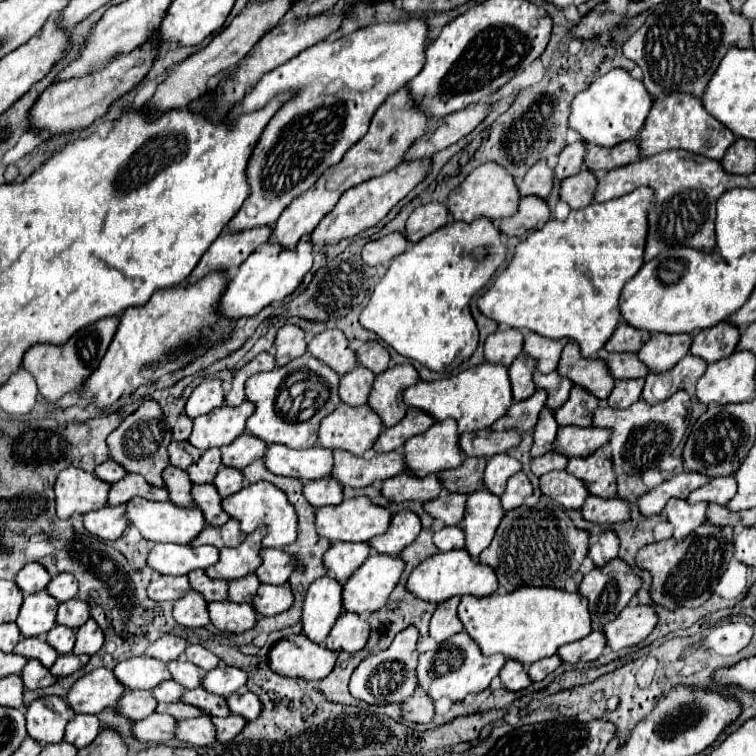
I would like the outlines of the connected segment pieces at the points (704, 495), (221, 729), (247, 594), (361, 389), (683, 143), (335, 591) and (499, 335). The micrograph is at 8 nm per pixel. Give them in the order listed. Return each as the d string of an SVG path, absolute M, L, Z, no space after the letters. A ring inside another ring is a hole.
M733 475L729 477L715 477L711 481L707 481L703 487L699 487L697 491L693 491L689 495L689 503L717 503L717 505L725 505L729 503L729 499L733 499L733 495L737 493L737 483L733 479Z
M229 715L223 719L217 717L211 719L211 723L217 727L217 743L229 743L245 727L245 719L239 715Z
M247 575L247 577L241 577L241 579L233 579L233 583L229 583L229 601L251 603L259 585L261 583L259 583L257 575Z
M357 365L353 371L349 371L341 377L341 383L339 383L341 401L351 407L365 405L373 381L375 381L375 375L369 369Z
M675 93L675 95L663 97L663 99L655 99L655 103L649 111L649 117L645 119L645 125L637 135L637 145L639 145L641 157L651 157L651 155L657 155L661 151L669 151L669 149L685 149L685 151L691 151L695 155L705 155L709 159L719 161L735 139L737 137L733 137L733 133L729 129L721 127L721 123L717 119L713 119L701 107L699 99L695 99L693 95ZM707 135L717 139L715 147L705 147L703 145L703 139Z
M331 577L315 579L307 589L303 601L301 625L303 625L303 633L313 643L321 645L329 635L333 623L337 621L337 615L341 615L343 611L341 591L343 587Z
M503 329L487 337L485 341L485 361L489 363L501 363L507 365L513 363L513 359L523 351L521 349L523 335L517 329Z

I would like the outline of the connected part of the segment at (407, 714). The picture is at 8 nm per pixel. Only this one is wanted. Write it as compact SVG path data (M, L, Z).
M415 693L401 703L401 719L405 723L429 723L433 715L433 701L425 693Z

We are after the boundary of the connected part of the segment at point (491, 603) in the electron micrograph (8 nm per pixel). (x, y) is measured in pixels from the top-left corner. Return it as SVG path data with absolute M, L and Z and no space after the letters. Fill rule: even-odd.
M521 587L513 593L493 593L481 599L465 595L457 615L483 655L501 653L505 659L519 661L525 667L555 655L561 645L579 641L591 633L591 617L585 599L579 593L551 587Z

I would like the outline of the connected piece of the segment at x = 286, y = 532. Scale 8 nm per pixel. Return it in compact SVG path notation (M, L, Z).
M255 483L249 485L241 491L237 491L235 495L229 495L221 501L221 507L225 509L225 513L229 513L229 517L239 521L241 531L247 535L251 531L255 531L257 527L267 527L267 535L263 539L263 547L271 547L271 549L283 549L287 543L293 543L297 537L297 515L293 505L287 501L287 495L273 487L271 483Z

